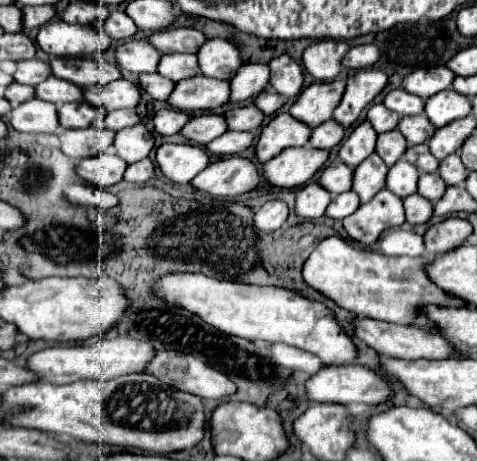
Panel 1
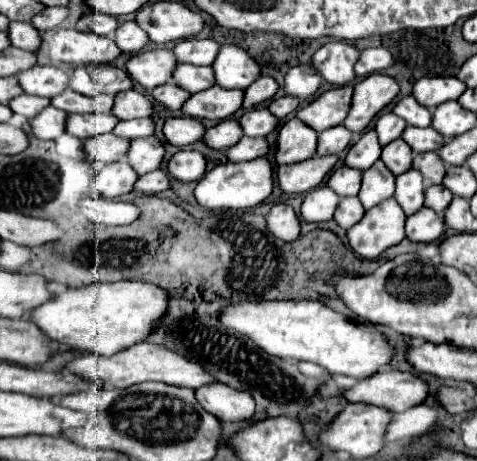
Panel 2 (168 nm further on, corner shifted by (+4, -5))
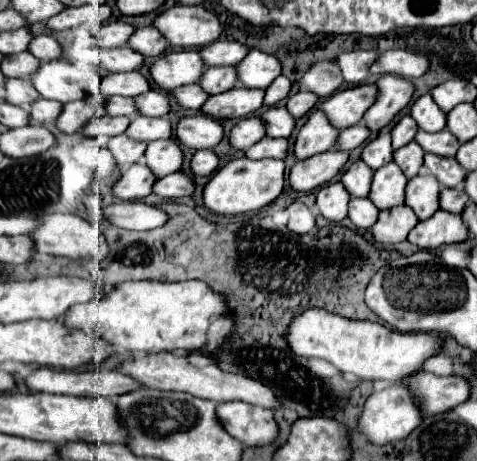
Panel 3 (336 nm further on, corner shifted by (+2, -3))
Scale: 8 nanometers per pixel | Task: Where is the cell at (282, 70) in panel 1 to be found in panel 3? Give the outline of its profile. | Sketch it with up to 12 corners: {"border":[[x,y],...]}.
{"border":[[318,62],[300,80],[302,90],[332,96],[344,78],[336,62]]}

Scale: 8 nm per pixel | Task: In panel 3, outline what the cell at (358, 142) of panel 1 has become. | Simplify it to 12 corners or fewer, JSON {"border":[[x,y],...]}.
{"border":[[388,132],[370,140],[362,160],[378,170],[392,162],[394,148]]}

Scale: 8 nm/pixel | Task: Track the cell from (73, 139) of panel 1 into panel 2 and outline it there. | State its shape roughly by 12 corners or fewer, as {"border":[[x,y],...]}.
{"border":[[112,132],[86,138],[86,160],[96,172],[124,158],[128,140]]}

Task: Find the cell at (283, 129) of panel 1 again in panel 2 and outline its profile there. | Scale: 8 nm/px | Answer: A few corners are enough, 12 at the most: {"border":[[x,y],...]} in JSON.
{"border":[[298,118],[280,124],[276,164],[316,152],[318,134]]}

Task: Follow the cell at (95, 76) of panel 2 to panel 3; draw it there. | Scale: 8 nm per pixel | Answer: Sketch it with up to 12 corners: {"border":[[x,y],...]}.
{"border":[[140,72],[108,74],[102,92],[140,96],[150,90]]}

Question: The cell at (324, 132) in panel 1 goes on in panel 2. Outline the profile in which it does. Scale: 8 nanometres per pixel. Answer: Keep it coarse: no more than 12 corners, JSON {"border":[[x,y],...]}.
{"border":[[342,124],[318,134],[316,154],[340,154],[350,144]]}

